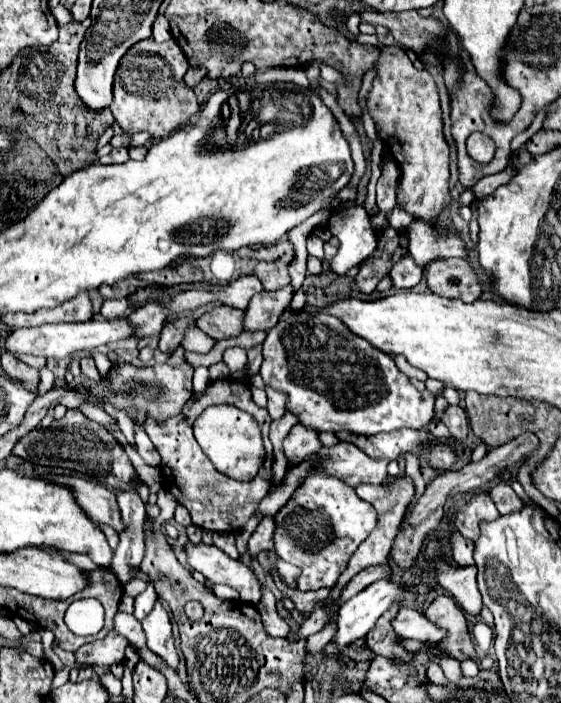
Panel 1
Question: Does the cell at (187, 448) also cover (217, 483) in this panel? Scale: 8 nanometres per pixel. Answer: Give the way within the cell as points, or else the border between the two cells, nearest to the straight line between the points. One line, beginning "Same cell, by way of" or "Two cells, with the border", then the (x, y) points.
Same cell, by way of (181, 470)

